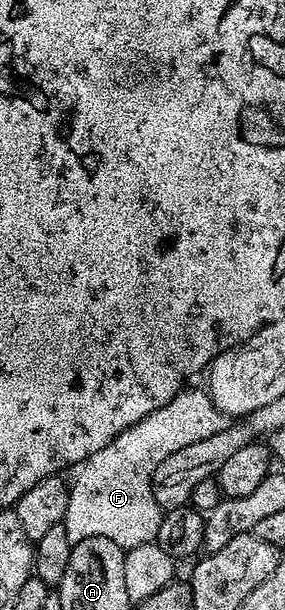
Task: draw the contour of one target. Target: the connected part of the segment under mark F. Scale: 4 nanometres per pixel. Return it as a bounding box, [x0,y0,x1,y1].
[63,387,230,550]

